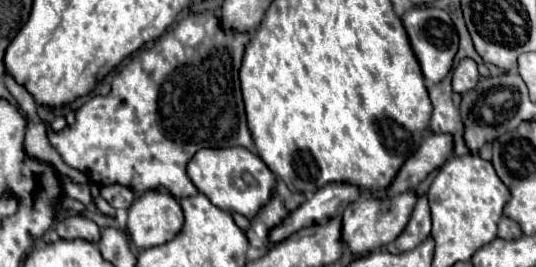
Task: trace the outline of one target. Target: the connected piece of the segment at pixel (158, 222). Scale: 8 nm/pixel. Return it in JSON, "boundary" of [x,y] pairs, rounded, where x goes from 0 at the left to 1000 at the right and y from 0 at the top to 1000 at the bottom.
{"boundary":[[[272,715],[239,783],[235,880],[257,940],[325,895],[343,835],[343,798],[317,723]]]}

